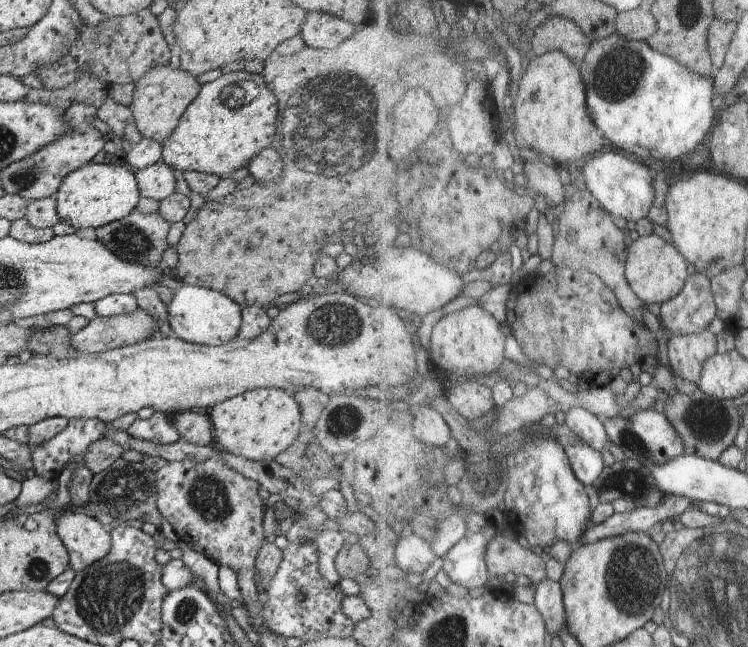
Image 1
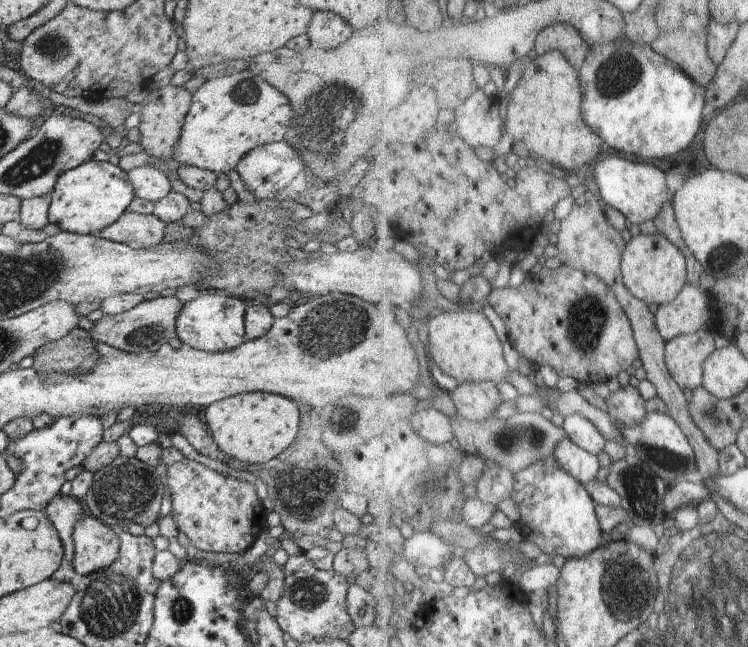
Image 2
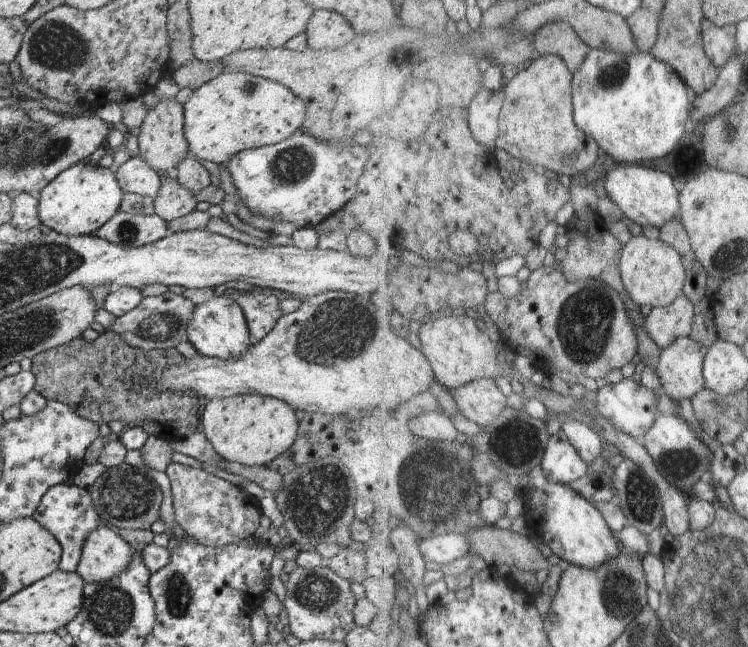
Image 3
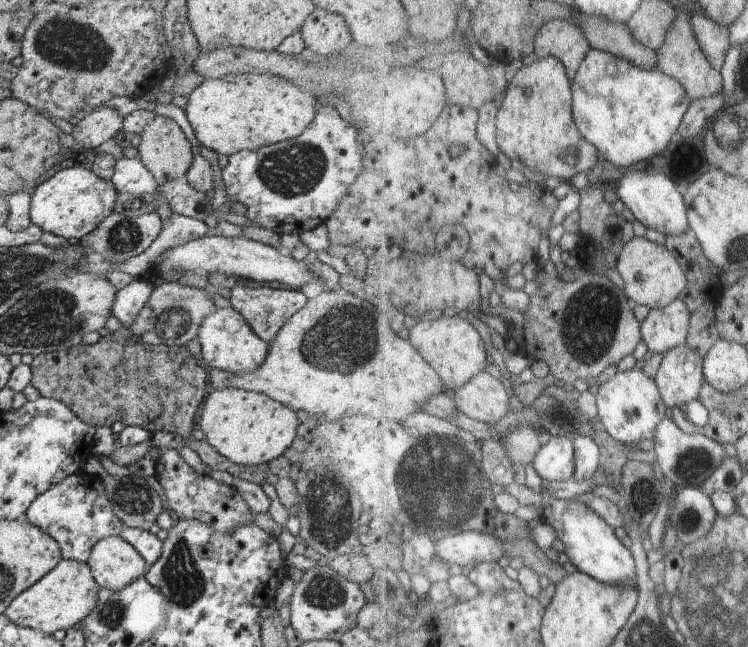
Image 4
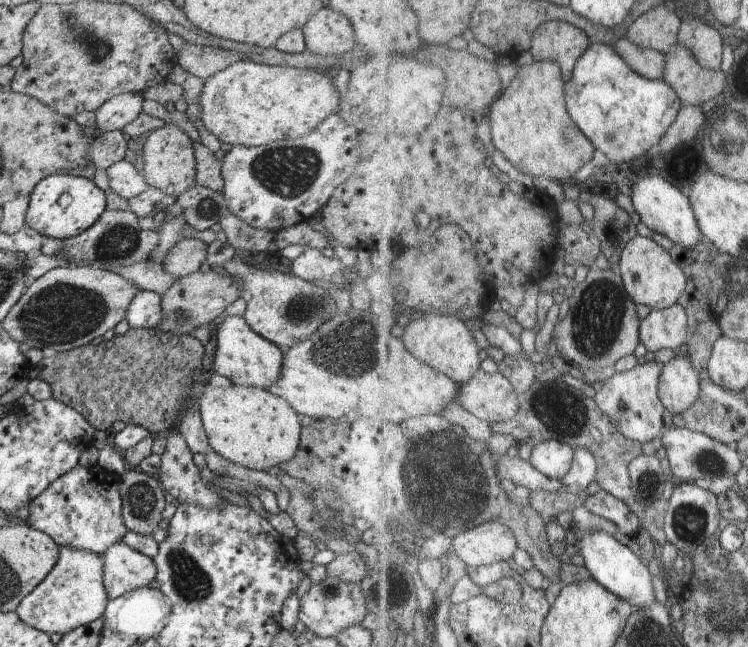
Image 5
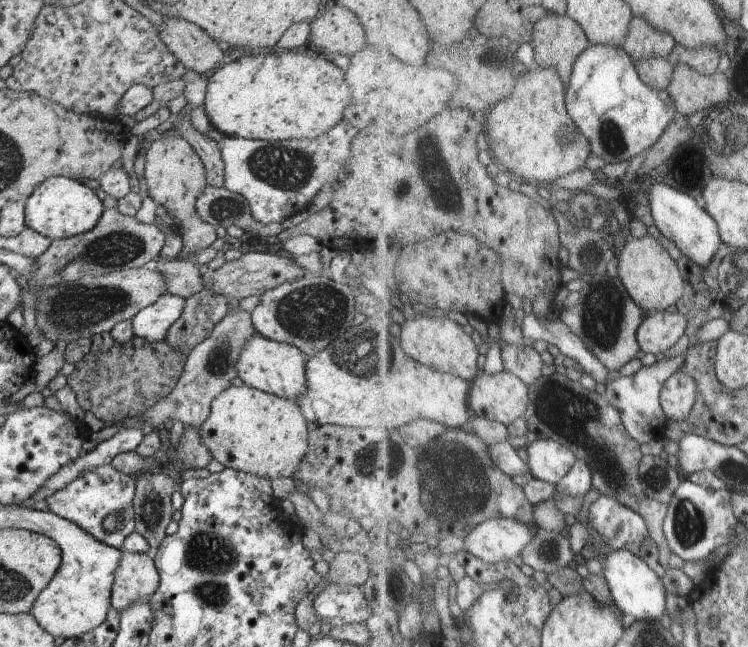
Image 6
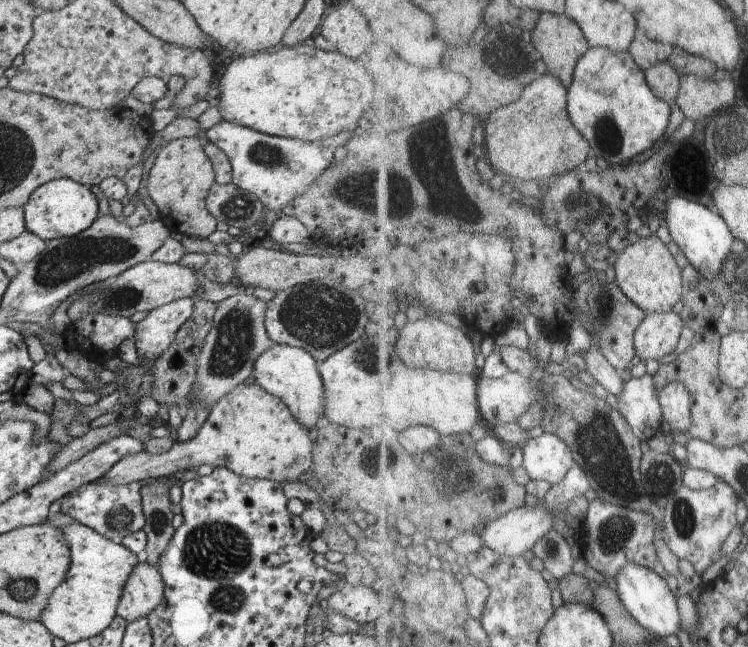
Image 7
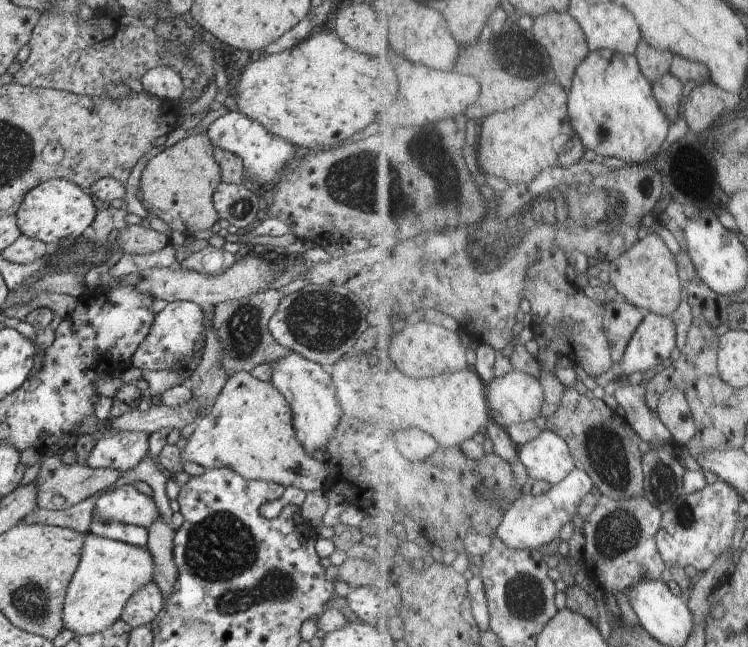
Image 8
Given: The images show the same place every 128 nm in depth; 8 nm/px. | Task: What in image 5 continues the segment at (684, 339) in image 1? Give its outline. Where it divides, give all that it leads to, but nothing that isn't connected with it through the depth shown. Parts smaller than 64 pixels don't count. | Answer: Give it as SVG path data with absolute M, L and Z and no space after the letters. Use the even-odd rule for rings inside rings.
M678 356L668 363L661 382L662 402L673 414L684 414L702 396L702 380L690 356Z

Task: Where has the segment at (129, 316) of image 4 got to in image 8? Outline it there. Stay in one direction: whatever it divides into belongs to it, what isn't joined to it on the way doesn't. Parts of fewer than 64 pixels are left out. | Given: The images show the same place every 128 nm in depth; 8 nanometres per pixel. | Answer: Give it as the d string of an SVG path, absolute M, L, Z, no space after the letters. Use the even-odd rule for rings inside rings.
M184 300L169 302L164 309L155 314L150 334L132 356L129 366L144 370L170 370L172 366L178 366L190 358L201 358L205 331L203 310L195 302Z

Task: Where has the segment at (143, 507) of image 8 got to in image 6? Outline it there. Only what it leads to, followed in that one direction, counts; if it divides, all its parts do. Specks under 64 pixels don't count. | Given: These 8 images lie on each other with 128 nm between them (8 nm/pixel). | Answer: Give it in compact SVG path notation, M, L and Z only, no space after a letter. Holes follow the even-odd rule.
M112 464L102 465L94 470L86 470L64 490L58 490L46 502L48 510L60 518L70 520L90 532L96 540L108 546L122 549L124 539L136 530L134 520L134 487L135 478L118 472Z

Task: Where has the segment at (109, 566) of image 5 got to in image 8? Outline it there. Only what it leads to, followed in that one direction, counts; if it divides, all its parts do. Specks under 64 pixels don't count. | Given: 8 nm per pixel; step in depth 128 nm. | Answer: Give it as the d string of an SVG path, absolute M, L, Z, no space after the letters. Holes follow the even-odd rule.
M154 581L148 582L144 588L134 592L130 600L124 604L121 619L130 627L150 625L162 610L163 598Z

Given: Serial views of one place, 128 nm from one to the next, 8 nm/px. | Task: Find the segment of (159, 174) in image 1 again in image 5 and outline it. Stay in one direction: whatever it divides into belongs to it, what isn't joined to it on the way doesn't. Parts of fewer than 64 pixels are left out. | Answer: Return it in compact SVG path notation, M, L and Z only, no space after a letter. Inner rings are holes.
M124 159L109 166L106 174L109 179L109 191L116 192L118 196L122 196L127 201L137 197L149 187L142 175L143 172L138 172L134 164Z

